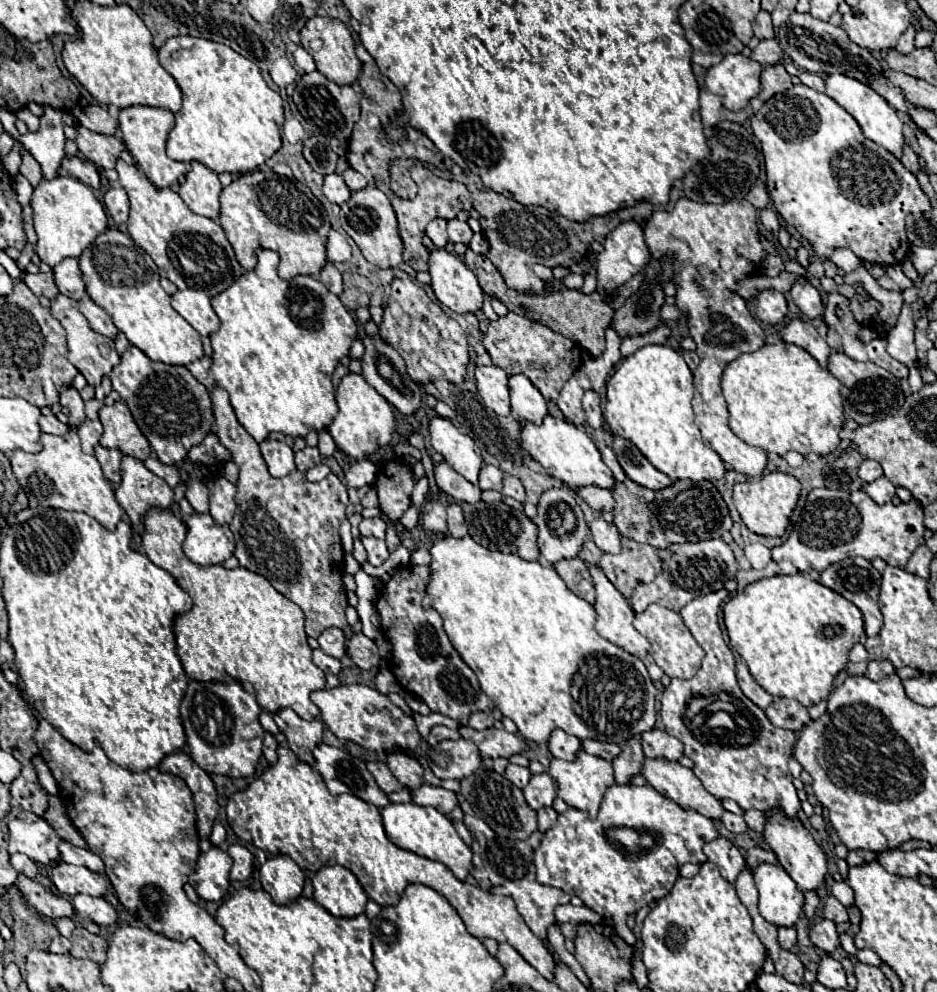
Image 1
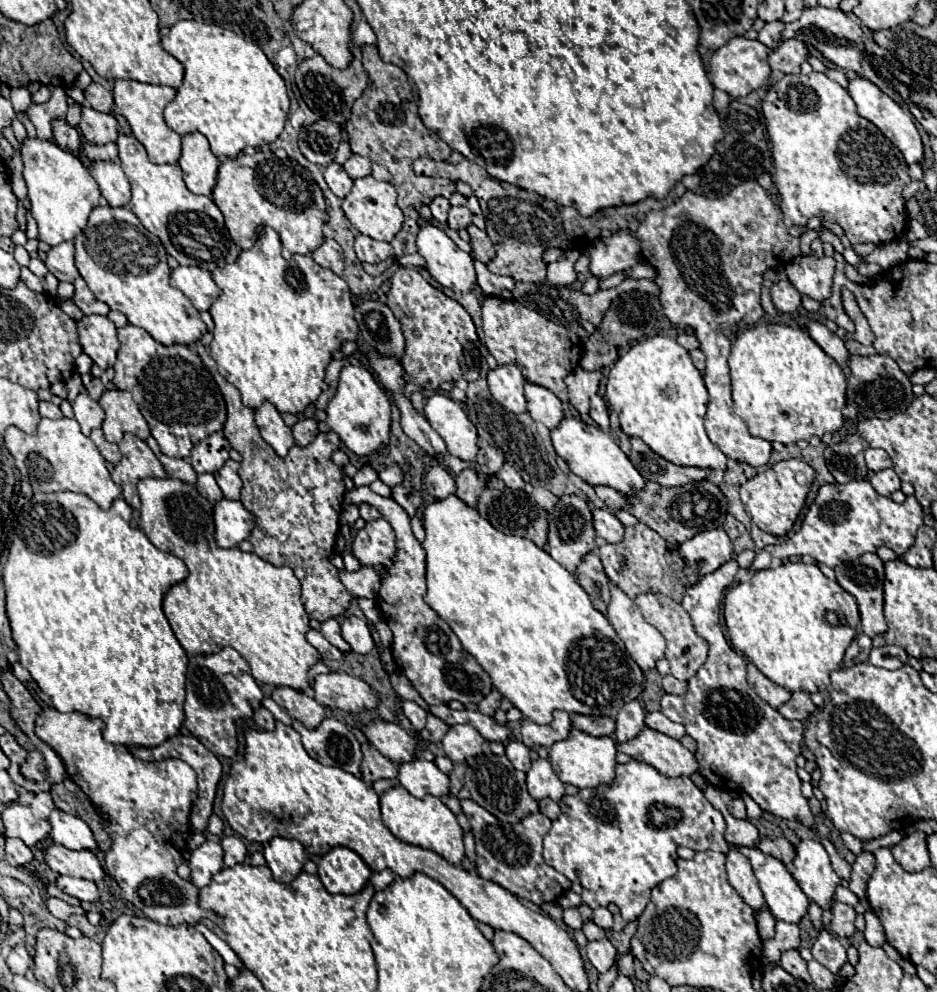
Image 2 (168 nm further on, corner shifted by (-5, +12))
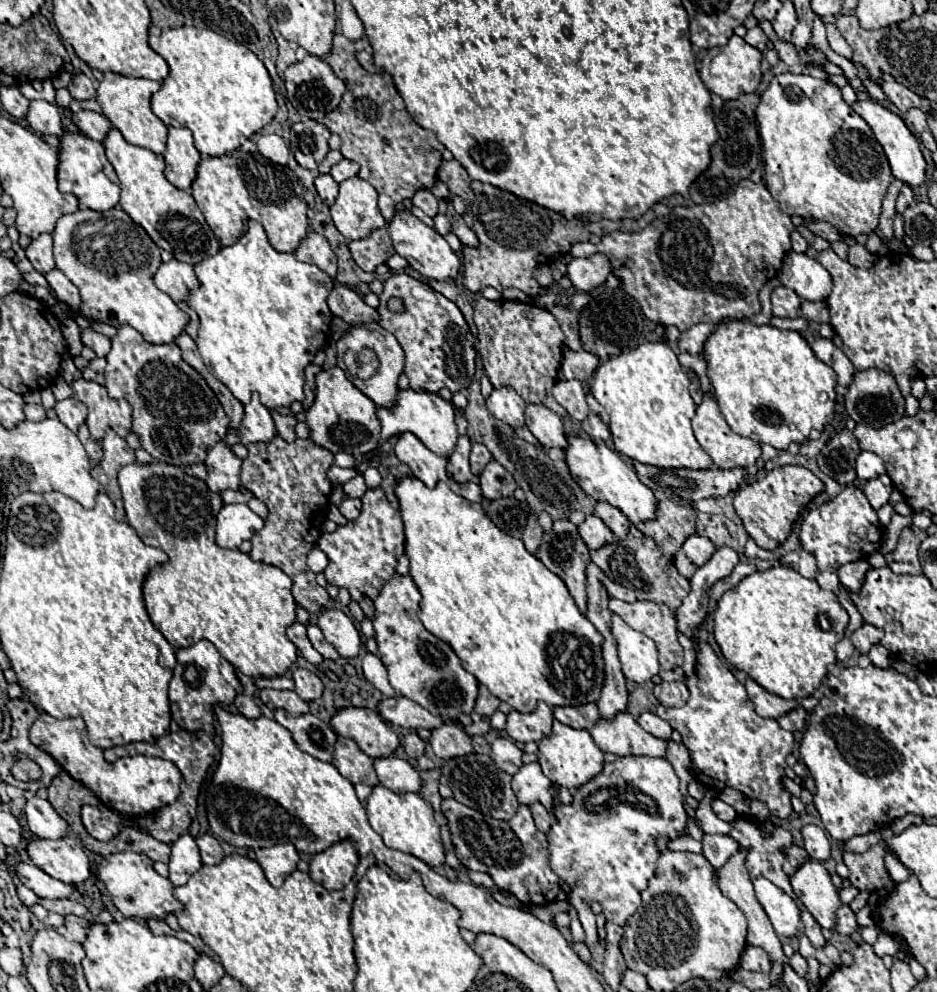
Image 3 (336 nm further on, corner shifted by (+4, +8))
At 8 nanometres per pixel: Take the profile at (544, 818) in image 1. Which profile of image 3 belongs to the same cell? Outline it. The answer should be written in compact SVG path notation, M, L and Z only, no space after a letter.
M535 802L529 806L531 808L531 814L533 814L533 820L535 820L535 826L541 830L541 832L547 832L549 826L551 826L551 818L549 818L549 812L545 810L543 804Z

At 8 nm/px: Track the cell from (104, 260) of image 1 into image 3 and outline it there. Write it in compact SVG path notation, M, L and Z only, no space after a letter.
M81 206L77 212L61 216L53 232L53 248L57 268L81 292L83 316L115 328L133 326L151 344L175 342L189 324L189 316L153 282L161 250L121 206L107 212Z

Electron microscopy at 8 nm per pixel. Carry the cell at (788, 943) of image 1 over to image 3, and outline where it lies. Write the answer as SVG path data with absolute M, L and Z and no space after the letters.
M747 946L743 952L743 960L739 964L743 970L751 970L751 972L771 972L771 958L767 956L767 952L759 946Z

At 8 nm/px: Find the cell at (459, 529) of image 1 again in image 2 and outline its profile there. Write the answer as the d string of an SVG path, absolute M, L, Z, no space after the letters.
M466 468L456 474L456 496L464 500L468 506L476 506L480 492L486 488L484 480L480 478L480 470Z

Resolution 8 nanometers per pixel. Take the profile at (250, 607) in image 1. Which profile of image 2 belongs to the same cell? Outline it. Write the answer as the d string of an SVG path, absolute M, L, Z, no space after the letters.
M144 478L138 482L138 496L142 500L138 522L140 530L156 548L168 550L170 554L178 556L188 568L188 576L182 582L174 584L164 594L162 602L170 628L174 630L182 648L192 656L200 656L230 646L250 664L252 676L258 682L306 690L308 668L320 660L320 654L314 646L306 642L306 632L310 630L308 614L300 600L300 582L294 572L290 568L276 568L270 562L258 558L254 552L220 548L214 540L214 504L206 500L194 484L176 478Z

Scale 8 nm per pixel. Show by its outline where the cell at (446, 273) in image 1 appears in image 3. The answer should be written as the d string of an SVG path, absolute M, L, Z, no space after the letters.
M403 210L403 212L397 212L393 222L389 224L389 234L391 234L391 240L393 240L393 246L397 250L399 256L403 256L411 268L415 268L419 274L431 278L431 280L455 280L459 276L459 270L461 270L461 260L459 256L449 248L447 240L435 232L433 228L425 226L419 218L415 218L411 212Z

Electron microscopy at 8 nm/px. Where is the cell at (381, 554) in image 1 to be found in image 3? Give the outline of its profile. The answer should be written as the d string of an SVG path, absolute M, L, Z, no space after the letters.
M369 488L365 492L363 510L357 520L339 526L331 534L319 538L319 548L327 554L329 566L325 576L335 586L345 586L353 600L359 600L363 594L375 598L379 588L395 574L397 560L405 552L405 532L399 510L395 510L381 488Z

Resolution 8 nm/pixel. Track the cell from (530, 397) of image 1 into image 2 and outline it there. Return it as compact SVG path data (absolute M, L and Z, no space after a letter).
M526 382L526 400L528 400L528 412L536 422L542 422L550 430L560 426L560 420L564 418L562 404L548 388Z

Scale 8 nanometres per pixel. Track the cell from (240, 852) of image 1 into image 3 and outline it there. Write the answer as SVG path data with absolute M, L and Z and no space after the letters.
M211 834L199 836L197 838L197 846L201 850L201 858L203 864L219 864L225 858L225 852L221 848L221 844L217 842L217 838L213 838Z

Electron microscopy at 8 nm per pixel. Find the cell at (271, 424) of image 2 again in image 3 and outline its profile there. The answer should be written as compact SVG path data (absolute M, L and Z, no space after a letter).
M257 392L251 396L251 402L245 406L245 416L241 420L239 436L243 444L249 444L249 442L269 444L277 436L277 428L271 418L271 412L259 402Z

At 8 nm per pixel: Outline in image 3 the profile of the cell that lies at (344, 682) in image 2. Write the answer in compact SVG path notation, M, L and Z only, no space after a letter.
M297 668L297 670L293 670L293 680L295 680L295 692L305 702L321 698L323 682L321 682L321 678L317 674L313 674L309 670L303 670L303 668Z

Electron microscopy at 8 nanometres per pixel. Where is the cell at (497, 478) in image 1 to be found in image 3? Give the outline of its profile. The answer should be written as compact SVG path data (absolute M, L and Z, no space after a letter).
M473 444L471 448L471 472L473 474L481 474L483 468L491 462L491 452L487 448L483 448L483 444Z

